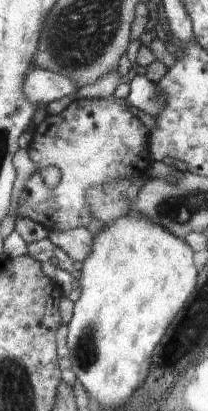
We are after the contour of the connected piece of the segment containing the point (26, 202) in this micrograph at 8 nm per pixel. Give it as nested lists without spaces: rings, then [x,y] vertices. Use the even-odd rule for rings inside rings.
[[[108,97],[108,99],[80,99],[73,100],[62,113],[58,115],[48,114],[44,121],[34,127],[27,140],[30,159],[33,159],[36,171],[30,175],[27,185],[24,185],[18,213],[21,218],[29,218],[40,223],[48,232],[68,231],[74,228],[86,228],[92,217],[88,209],[88,189],[108,185],[111,181],[122,177],[140,177],[148,173],[152,163],[151,149],[148,149],[148,137],[151,130],[132,114],[128,101]],[[43,167],[57,167],[62,174],[60,183],[50,189],[41,177],[39,170]]]

